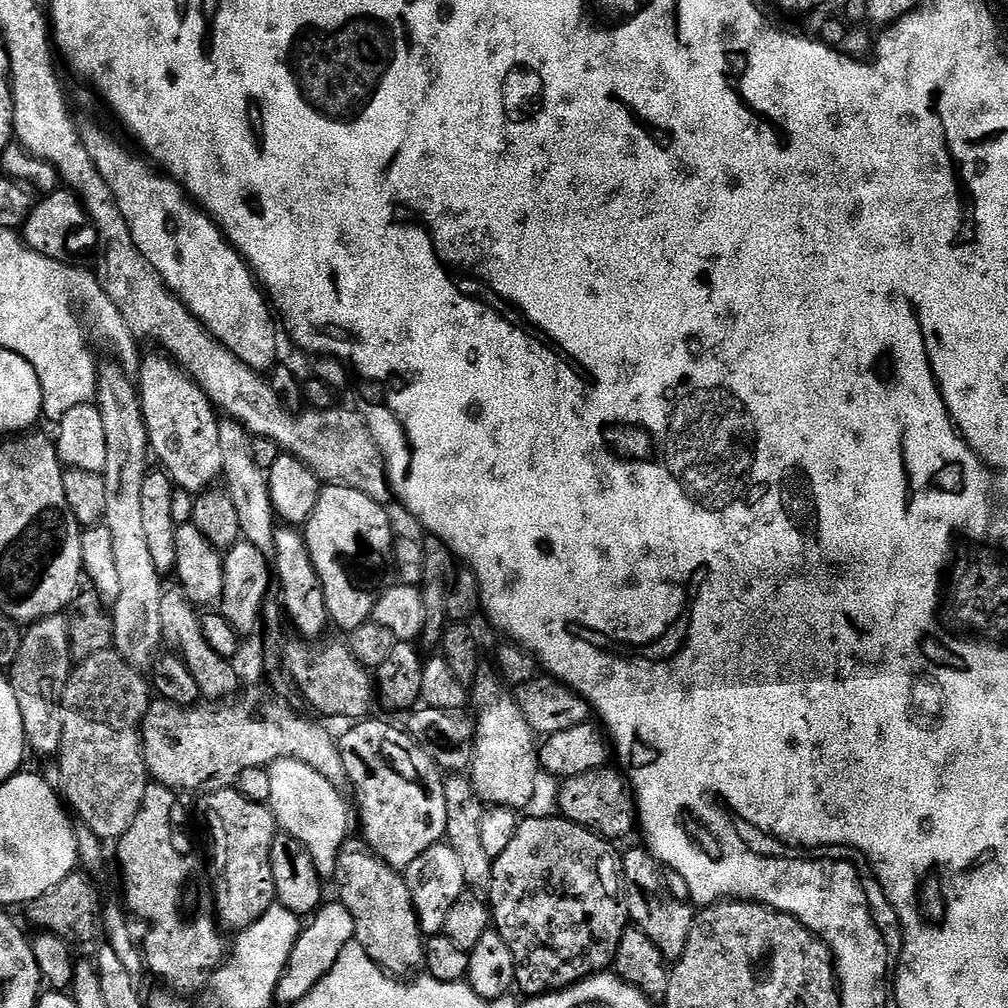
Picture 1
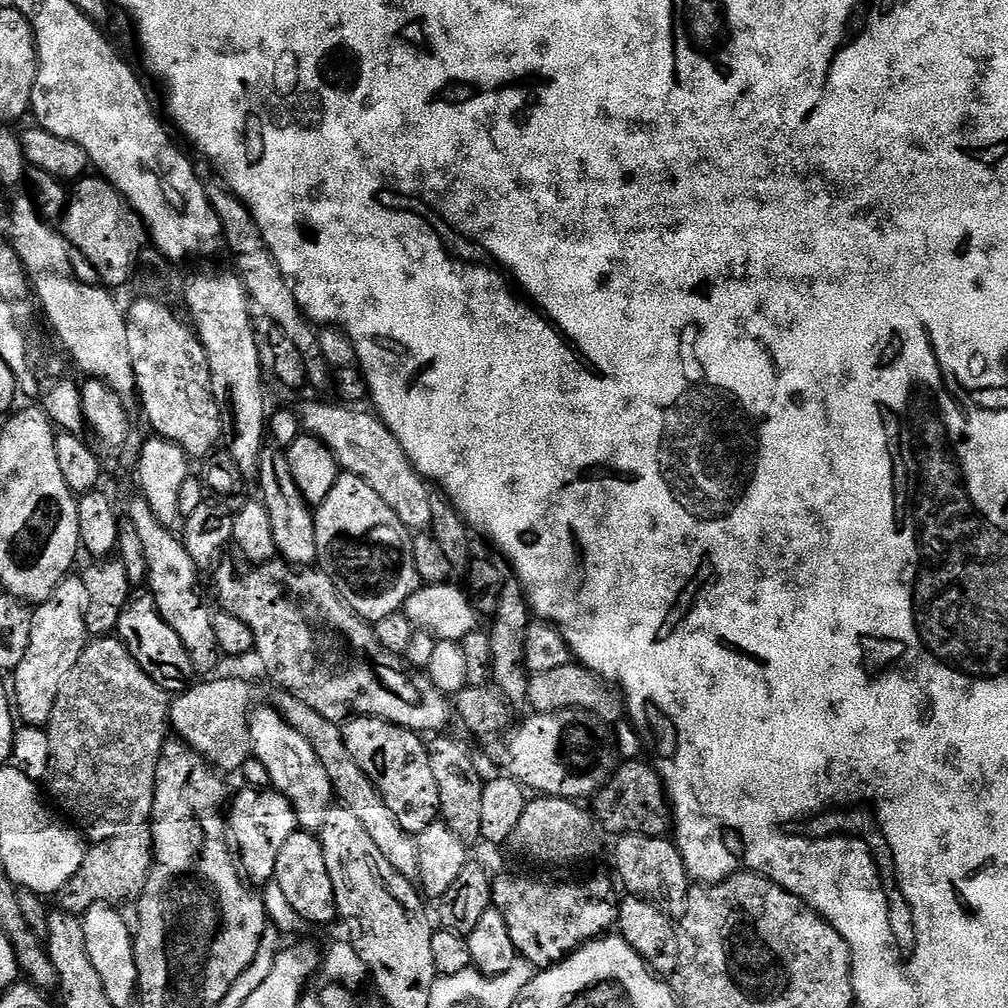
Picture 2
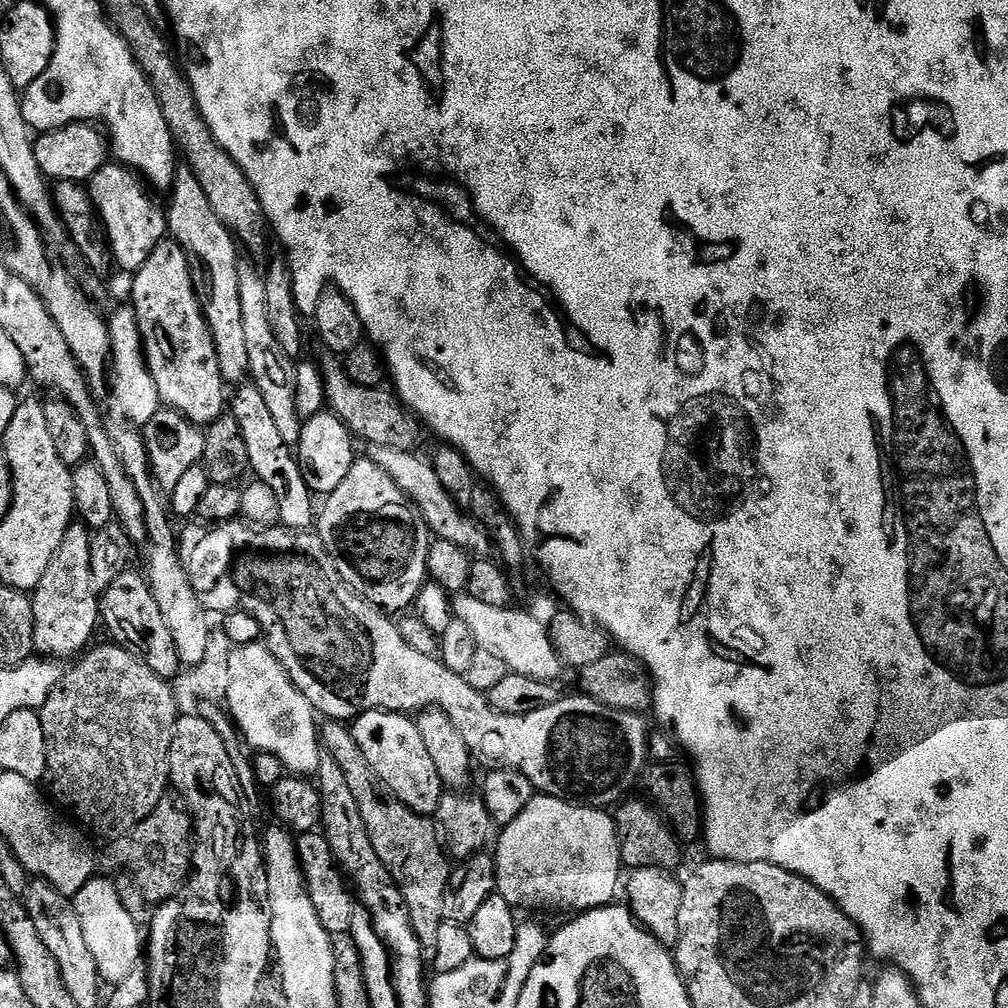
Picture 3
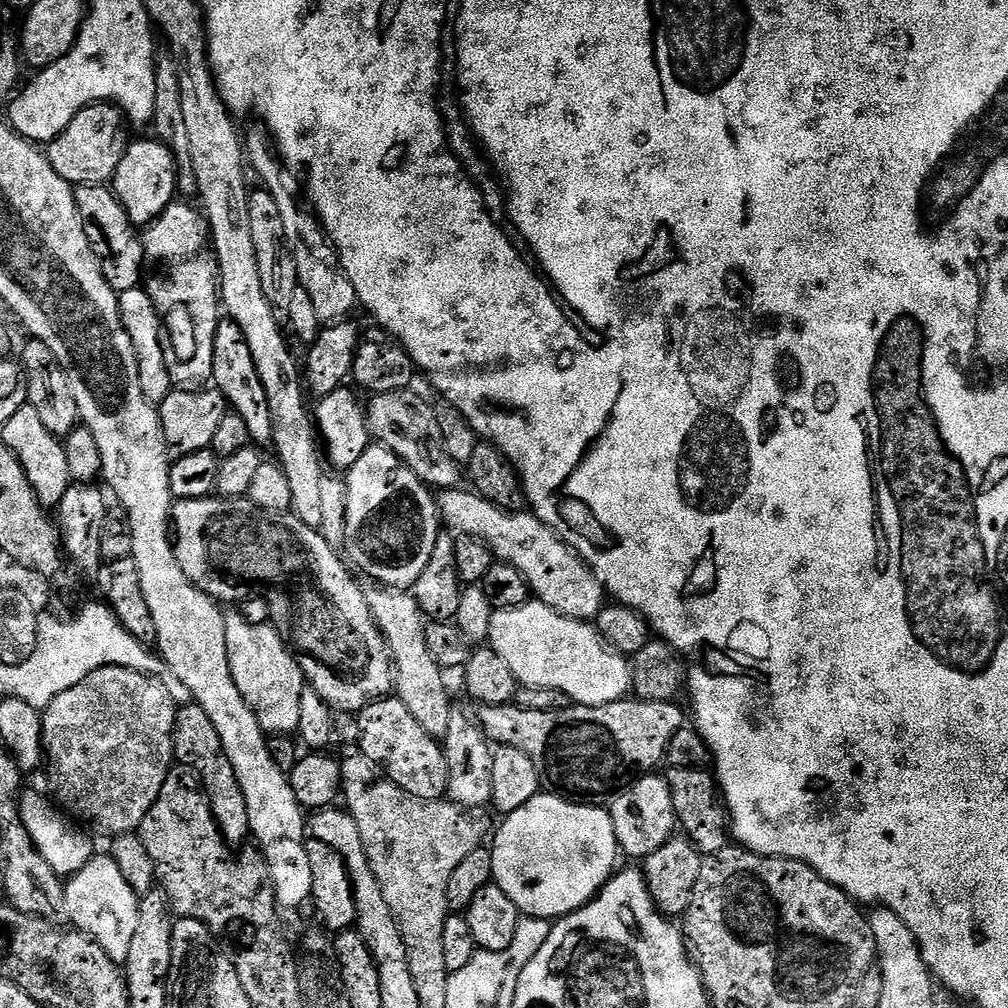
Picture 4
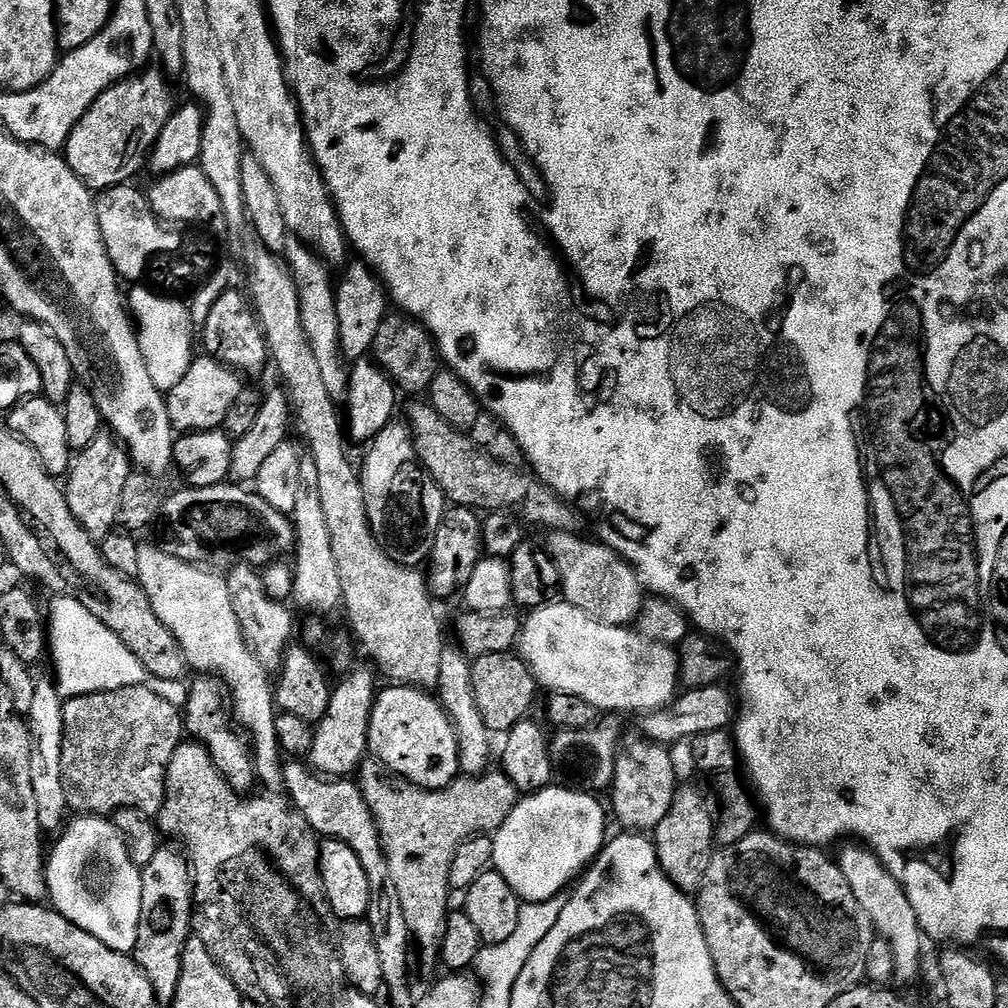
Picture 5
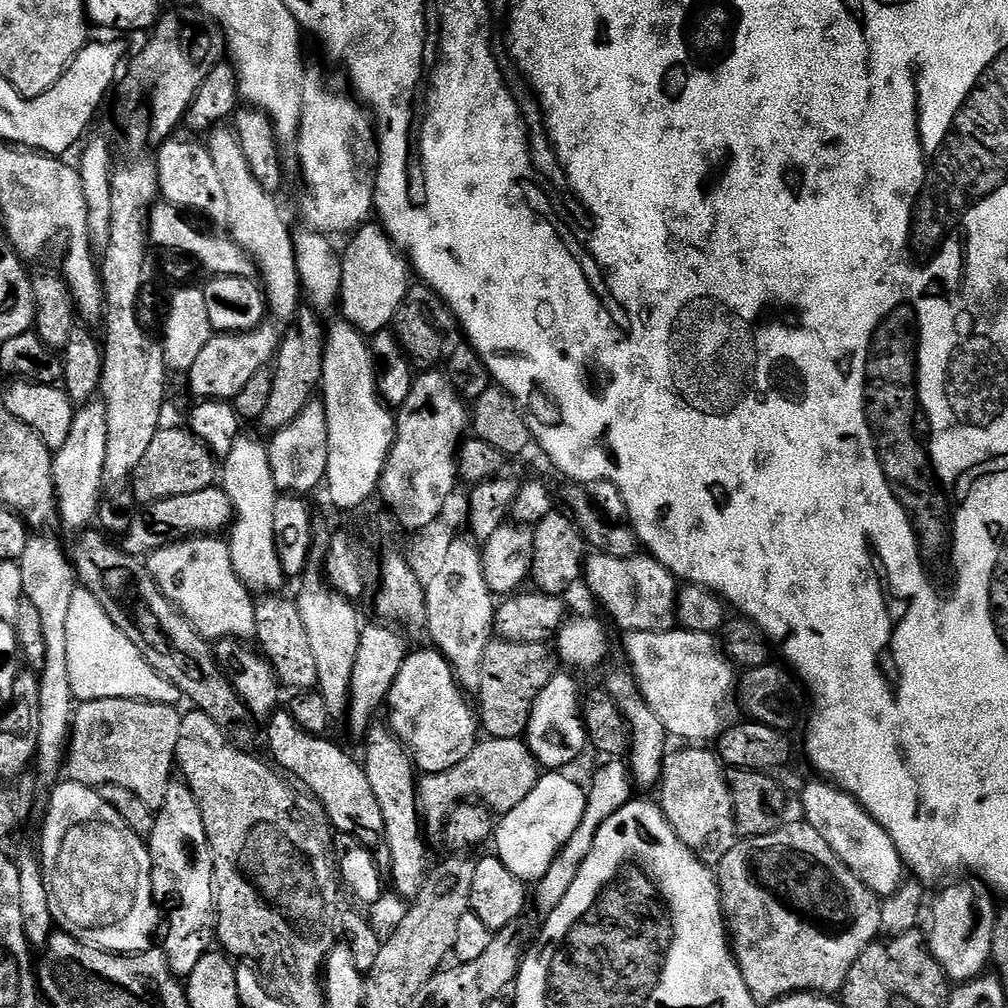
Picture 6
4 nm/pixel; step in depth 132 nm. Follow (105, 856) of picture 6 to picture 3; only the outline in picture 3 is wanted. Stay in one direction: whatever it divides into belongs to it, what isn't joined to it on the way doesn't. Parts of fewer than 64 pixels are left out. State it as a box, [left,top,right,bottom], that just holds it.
[74,878,142,986]

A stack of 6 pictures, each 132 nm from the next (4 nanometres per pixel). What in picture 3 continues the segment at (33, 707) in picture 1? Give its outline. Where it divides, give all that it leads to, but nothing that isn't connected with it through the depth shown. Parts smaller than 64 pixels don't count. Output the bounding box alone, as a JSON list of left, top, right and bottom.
[31,522,101,662]

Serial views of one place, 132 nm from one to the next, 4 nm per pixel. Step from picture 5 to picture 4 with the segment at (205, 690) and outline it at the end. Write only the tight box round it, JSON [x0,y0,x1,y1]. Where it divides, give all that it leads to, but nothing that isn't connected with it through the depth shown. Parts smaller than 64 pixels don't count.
[172,702,250,846]

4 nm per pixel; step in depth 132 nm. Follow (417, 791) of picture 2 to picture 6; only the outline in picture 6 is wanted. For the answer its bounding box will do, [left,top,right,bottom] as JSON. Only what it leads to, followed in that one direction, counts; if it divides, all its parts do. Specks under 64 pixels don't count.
[386,646,478,774]

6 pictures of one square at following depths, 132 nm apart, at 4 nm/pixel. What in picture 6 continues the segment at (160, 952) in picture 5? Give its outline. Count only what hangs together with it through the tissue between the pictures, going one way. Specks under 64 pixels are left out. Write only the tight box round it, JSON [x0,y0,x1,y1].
[146,779,214,978]

